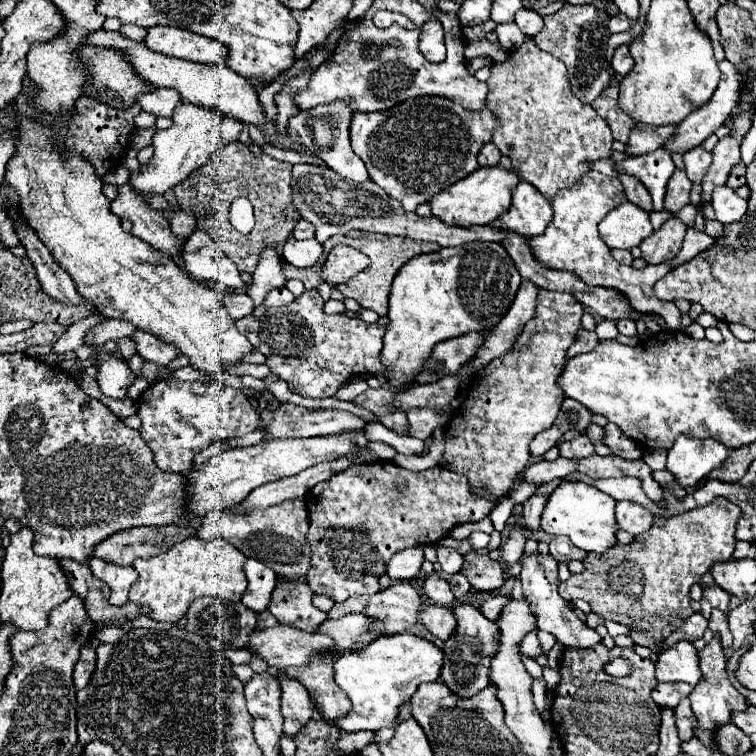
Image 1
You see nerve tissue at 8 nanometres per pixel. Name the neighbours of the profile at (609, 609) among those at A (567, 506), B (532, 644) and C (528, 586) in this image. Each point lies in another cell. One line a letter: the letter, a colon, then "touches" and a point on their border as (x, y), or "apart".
A: touches (601, 554)
B: apart
C: touches (561, 595)

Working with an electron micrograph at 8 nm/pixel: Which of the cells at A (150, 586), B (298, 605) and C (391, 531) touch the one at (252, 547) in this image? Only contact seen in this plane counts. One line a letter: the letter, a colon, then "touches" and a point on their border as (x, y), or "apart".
A: touches (223, 539)
B: touches (291, 576)
C: touches (305, 536)

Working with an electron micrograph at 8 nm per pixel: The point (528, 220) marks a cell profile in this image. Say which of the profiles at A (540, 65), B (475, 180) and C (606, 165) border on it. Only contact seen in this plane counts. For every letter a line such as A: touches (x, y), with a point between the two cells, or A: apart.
A: touches (536, 188)
B: touches (510, 200)
C: apart

